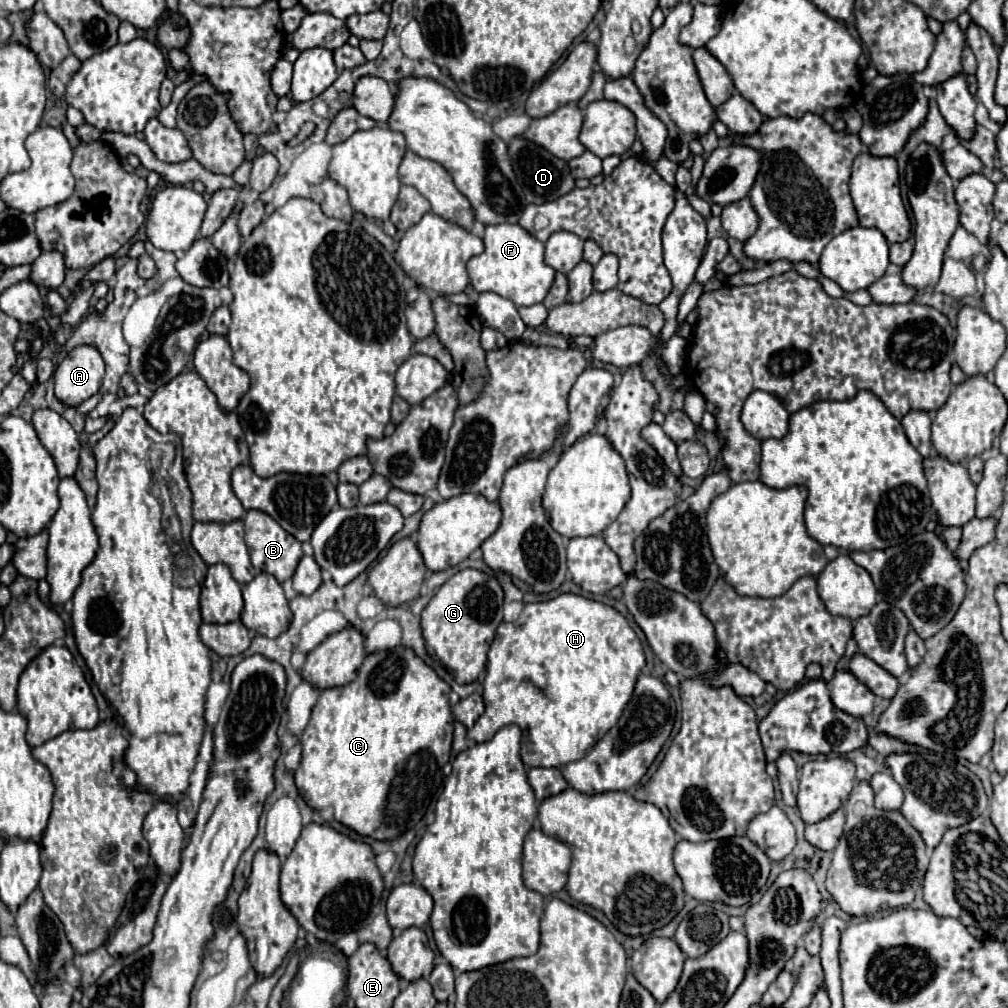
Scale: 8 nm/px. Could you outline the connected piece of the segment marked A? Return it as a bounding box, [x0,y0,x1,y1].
[54,346,104,406]

